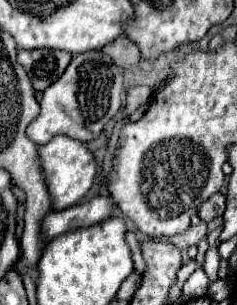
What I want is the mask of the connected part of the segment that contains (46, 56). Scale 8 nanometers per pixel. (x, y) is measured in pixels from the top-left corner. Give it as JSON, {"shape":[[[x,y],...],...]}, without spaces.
{"shape":[[[37,48],[37,50],[19,50],[17,60],[29,74],[33,88],[37,92],[43,92],[53,84],[53,76],[57,80],[65,72],[65,68],[71,62],[71,54],[61,50]]]}

